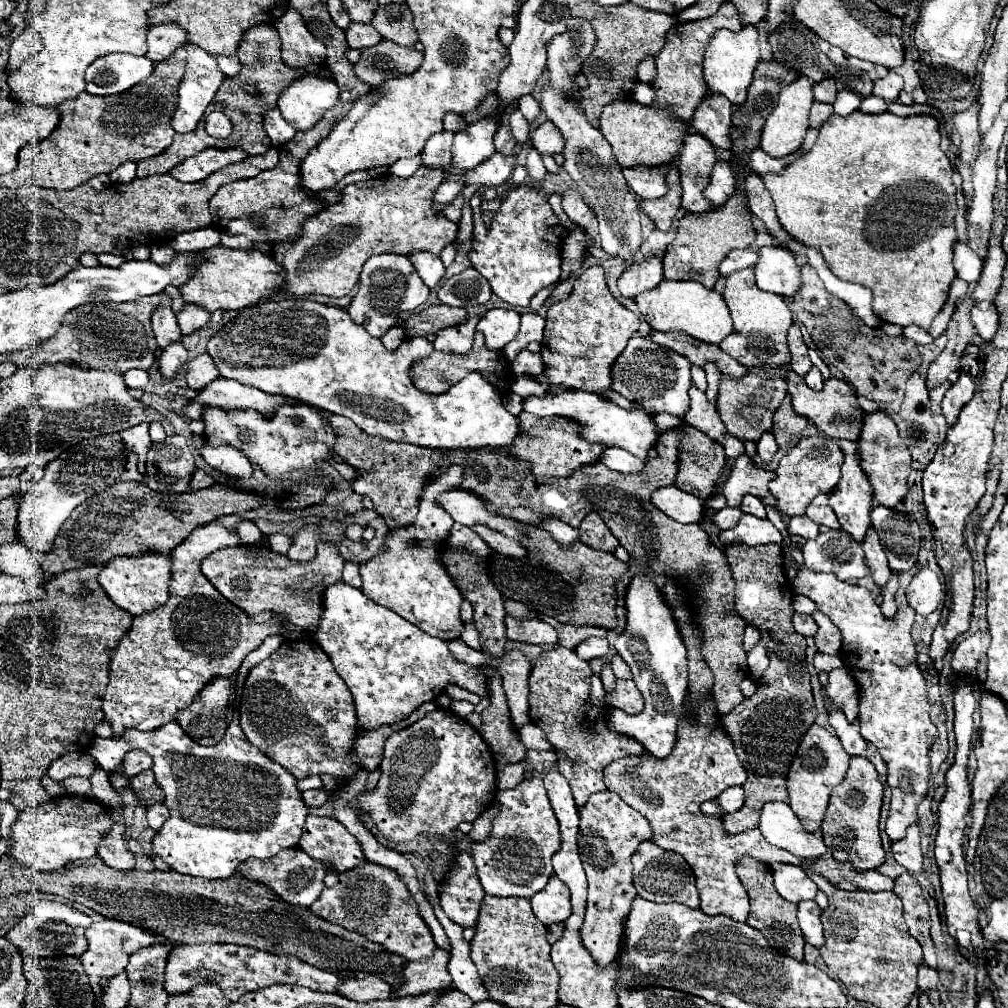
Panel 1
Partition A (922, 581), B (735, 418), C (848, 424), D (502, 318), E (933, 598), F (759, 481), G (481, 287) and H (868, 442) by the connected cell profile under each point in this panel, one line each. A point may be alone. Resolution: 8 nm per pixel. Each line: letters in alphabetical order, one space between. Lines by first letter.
A E
B
C
D
F
G
H

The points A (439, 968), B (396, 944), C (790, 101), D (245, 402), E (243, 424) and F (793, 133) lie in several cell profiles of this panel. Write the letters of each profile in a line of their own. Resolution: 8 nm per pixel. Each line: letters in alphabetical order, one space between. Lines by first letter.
A
B
C F
D
E

